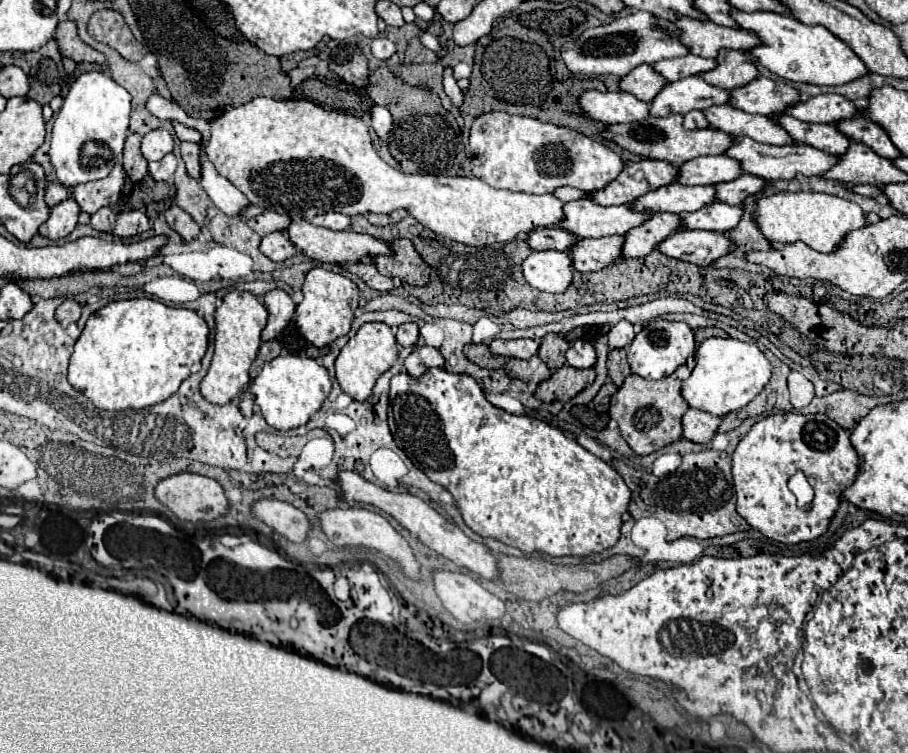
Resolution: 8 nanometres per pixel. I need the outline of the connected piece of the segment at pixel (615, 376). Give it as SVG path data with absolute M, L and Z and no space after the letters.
M613 349L609 351L609 359L607 359L607 369L609 369L609 377L611 381L621 387L625 377L631 373L629 365L627 365L627 357L625 357L625 349Z

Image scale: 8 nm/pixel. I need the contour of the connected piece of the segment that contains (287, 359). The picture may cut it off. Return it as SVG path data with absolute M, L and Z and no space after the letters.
M281 355L263 365L263 371L251 383L249 391L255 395L267 423L277 431L289 431L305 425L313 413L317 413L331 391L329 371L311 357L301 355Z

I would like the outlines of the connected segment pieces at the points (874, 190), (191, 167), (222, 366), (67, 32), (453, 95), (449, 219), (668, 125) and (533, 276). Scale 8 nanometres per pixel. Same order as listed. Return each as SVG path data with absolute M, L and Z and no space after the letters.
M865 183L865 185L849 185L847 189L849 189L849 191L855 191L855 193L859 193L859 195L863 195L863 197L871 197L871 199L883 195L883 189L881 189L879 185L869 185L869 183Z
M181 143L181 155L187 165L187 173L193 179L201 179L201 149L197 143Z
M231 291L223 297L223 305L215 311L215 355L211 367L201 381L201 395L215 403L225 405L239 395L239 391L249 383L249 367L255 361L261 345L261 331L267 323L267 309L249 291Z
M65 19L63 23L59 23L57 27L57 35L55 35L59 49L65 57L73 59L75 63L87 61L87 63L105 63L105 55L95 51L93 47L89 47L87 43L81 41L79 33L77 33L77 23L71 19Z
M445 69L445 77L443 77L443 87L445 87L445 93L447 93L447 97L451 99L451 103L453 103L453 107L461 107L463 105L463 91L459 89L459 85L457 85L457 81L453 79L453 75L451 75L451 69Z
M255 97L245 105L233 107L211 121L211 137L205 145L209 161L217 173L229 179L247 195L253 205L269 211L283 211L291 219L311 221L315 215L337 211L349 217L359 213L391 213L399 207L407 209L419 223L437 235L465 245L485 247L491 243L509 243L525 237L541 227L557 227L563 219L565 203L553 193L527 195L505 189L493 189L477 177L445 177L445 175L407 175L389 167L375 151L367 125L353 115L329 111L307 99L271 99Z
M673 113L667 117L647 117L643 123L625 123L625 125L611 125L607 131L603 131L603 137L613 139L623 149L649 157L649 159L661 159L669 161L673 165L683 165L695 157L701 155L723 155L731 145L735 145L735 139L719 129L707 127L707 129L685 129L683 127L683 115Z
M533 251L523 261L523 275L531 287L563 293L573 281L573 259L567 251Z

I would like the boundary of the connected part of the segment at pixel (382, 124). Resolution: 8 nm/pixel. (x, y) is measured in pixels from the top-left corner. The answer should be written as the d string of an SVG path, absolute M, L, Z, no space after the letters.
M375 105L371 109L371 125L383 141L389 141L389 133L391 133L391 127L393 127L393 117L385 107Z

